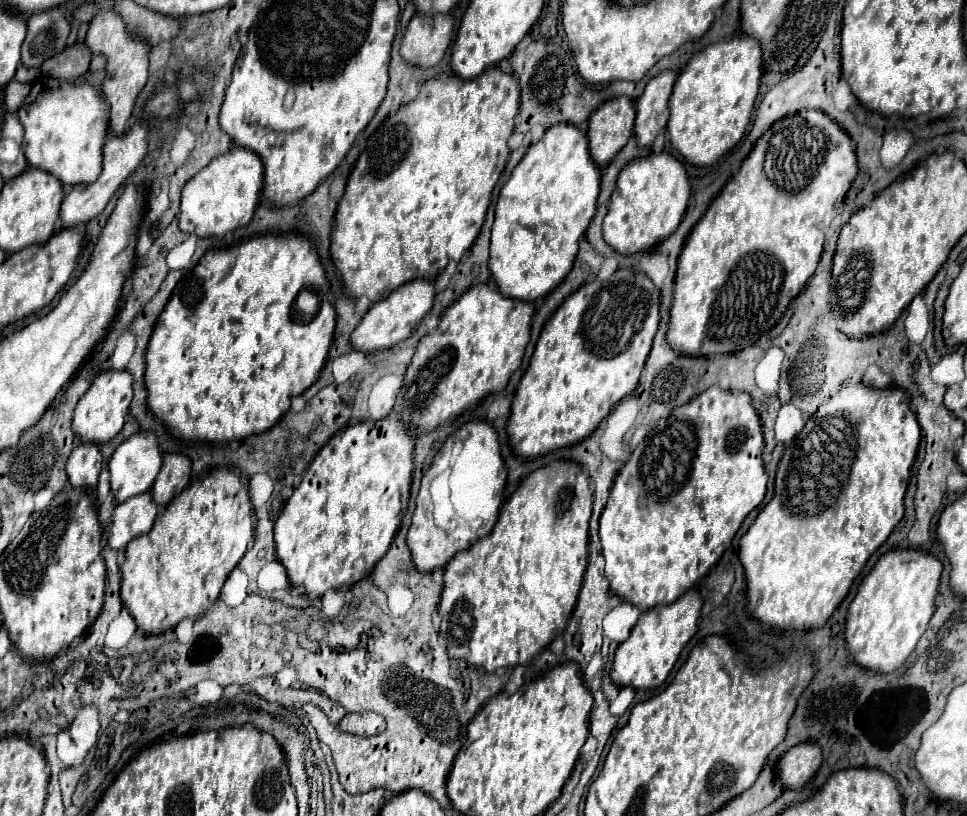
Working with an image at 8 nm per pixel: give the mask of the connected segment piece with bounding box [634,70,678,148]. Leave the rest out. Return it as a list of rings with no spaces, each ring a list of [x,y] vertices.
[[[664,70],[662,74],[654,76],[646,84],[644,94],[636,100],[634,134],[636,134],[636,140],[638,140],[640,148],[652,146],[658,130],[666,126],[666,122],[670,118],[668,98],[672,94],[676,76],[678,76],[678,72]]]

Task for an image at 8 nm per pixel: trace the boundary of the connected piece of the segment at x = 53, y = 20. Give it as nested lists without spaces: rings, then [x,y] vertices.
[[[60,8],[28,16],[28,34],[22,44],[22,64],[26,68],[40,68],[44,60],[66,48],[68,36],[70,24]]]

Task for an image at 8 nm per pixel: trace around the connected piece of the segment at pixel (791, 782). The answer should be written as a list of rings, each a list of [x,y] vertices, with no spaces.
[[[804,742],[790,748],[778,762],[778,778],[784,788],[802,788],[820,768],[822,750],[814,742]]]

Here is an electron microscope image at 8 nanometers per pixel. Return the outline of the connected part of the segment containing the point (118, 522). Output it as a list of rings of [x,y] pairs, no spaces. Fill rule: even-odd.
[[[150,492],[132,496],[130,500],[118,504],[110,522],[104,526],[108,546],[112,550],[126,548],[126,544],[132,538],[152,528],[156,514],[158,514],[158,506],[154,504]]]

